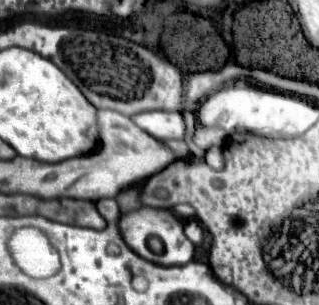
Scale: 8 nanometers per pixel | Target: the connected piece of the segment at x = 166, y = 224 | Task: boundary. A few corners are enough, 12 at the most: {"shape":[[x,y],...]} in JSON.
{"shape":[[141,207],[119,219],[143,259],[175,267],[195,245],[167,209]]}

